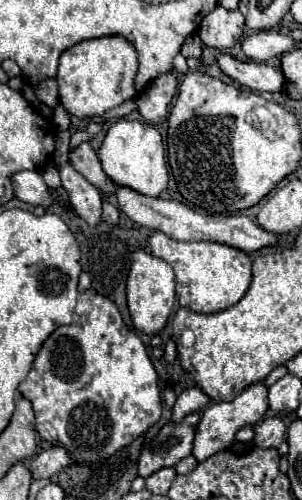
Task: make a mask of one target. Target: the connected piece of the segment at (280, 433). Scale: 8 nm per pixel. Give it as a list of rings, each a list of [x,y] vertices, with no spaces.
[[[264,418],[260,424],[256,424],[256,438],[254,444],[260,448],[278,448],[284,440],[286,426],[280,418]]]

